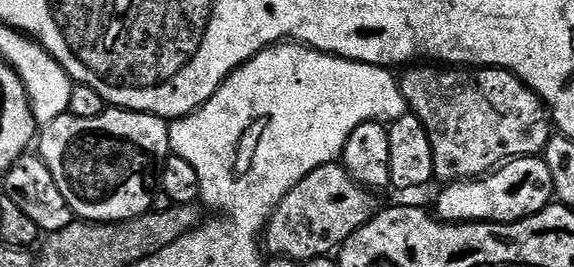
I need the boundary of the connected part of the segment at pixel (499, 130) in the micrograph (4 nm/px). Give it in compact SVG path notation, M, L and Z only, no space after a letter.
M426 64L427 66L412 65L398 79L399 90L403 93L403 99L407 101L407 109L415 114L421 120L425 132L429 136L429 144L433 148L435 157L435 178L440 183L462 182L465 178L482 178L484 174L491 173L496 166L503 165L504 162L513 158L530 158L532 156L542 155L547 147L547 142L553 136L553 123L549 117L549 111L543 104L543 99L535 91L531 90L521 81L517 75L509 70L496 70L494 68L440 68L435 64Z

